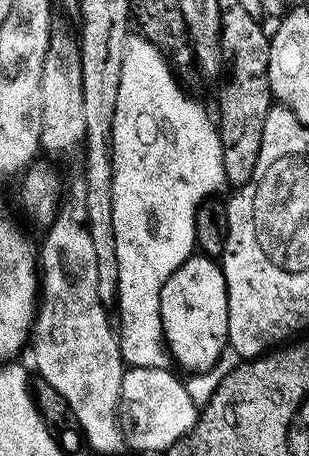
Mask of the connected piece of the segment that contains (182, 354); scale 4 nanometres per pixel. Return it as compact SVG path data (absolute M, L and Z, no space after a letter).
M190 256L172 272L160 289L160 318L171 360L189 374L209 372L228 345L226 279L213 258Z

